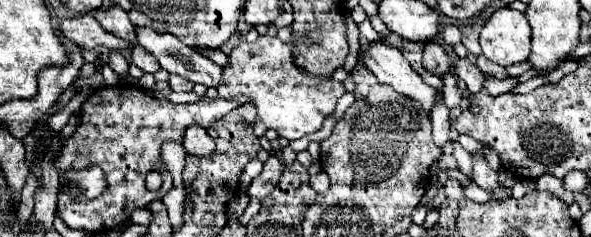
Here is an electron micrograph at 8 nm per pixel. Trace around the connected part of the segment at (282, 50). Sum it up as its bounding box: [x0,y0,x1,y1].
[219,36,345,140]

